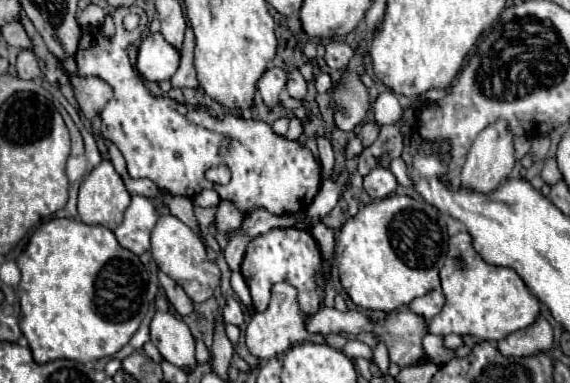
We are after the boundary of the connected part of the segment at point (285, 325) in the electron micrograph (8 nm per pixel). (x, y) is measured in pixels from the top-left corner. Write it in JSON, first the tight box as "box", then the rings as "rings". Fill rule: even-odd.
{"box":[245,283,309,359],"rings":[[[277,283],[271,291],[271,303],[263,313],[255,313],[245,332],[246,345],[250,353],[261,359],[269,359],[291,349],[295,343],[307,341],[309,331],[305,327],[305,315],[299,311],[297,289],[289,283]]]}

